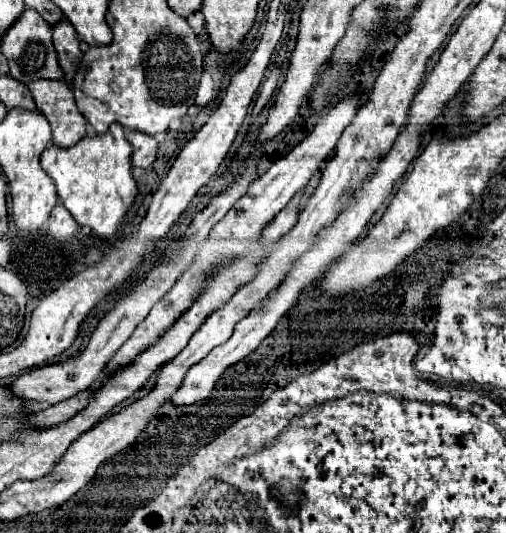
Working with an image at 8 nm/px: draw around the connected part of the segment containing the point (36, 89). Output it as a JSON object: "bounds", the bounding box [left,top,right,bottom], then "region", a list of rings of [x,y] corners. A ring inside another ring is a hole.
{"bounds":[28,79,86,145],"region":[[[38,79],[28,83],[36,107],[52,125],[52,141],[56,145],[74,145],[86,135],[86,119],[76,109],[72,89],[64,81]]]}

